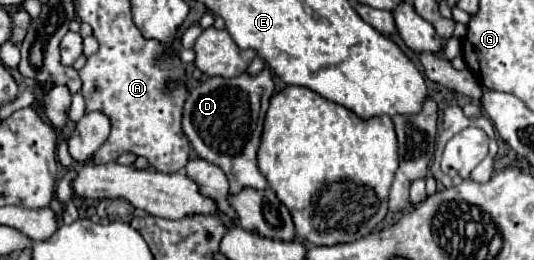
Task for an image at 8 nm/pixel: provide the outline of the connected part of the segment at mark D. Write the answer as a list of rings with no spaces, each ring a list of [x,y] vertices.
[[[265,67],[257,75],[243,73],[233,79],[209,77],[187,93],[183,109],[183,131],[197,155],[223,169],[229,179],[231,193],[243,187],[265,189],[267,179],[257,167],[257,147],[261,143],[261,123],[267,103],[275,91],[271,69]]]

